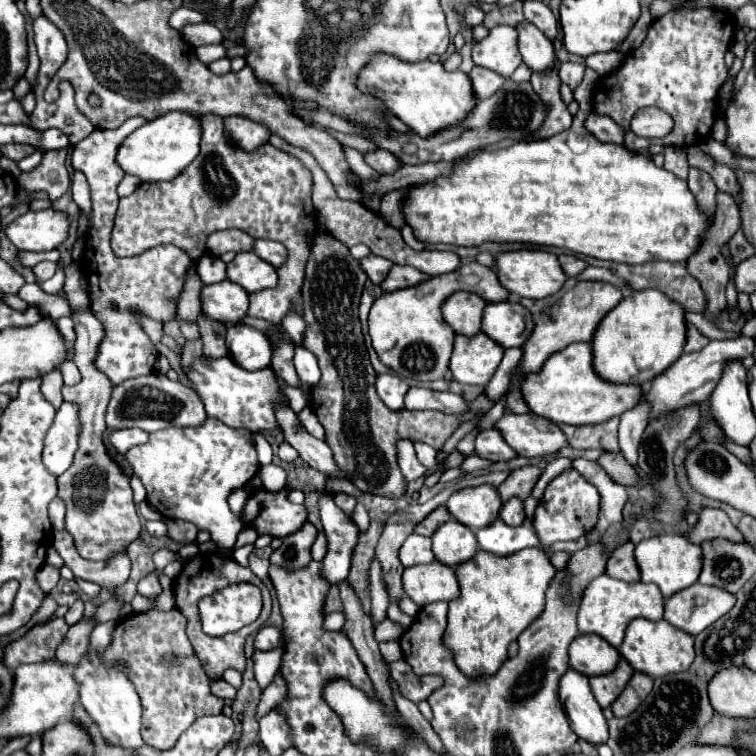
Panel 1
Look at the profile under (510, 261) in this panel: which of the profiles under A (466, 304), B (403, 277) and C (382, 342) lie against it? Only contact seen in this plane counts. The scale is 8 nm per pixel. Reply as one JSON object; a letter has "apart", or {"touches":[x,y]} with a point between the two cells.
{"A":"apart","B":"apart","C":{"touches":[501,282]}}

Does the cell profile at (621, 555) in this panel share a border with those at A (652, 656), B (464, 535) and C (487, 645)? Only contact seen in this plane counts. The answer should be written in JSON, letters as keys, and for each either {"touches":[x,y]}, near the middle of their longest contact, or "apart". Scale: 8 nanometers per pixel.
{"A":"apart","B":"apart","C":"apart"}

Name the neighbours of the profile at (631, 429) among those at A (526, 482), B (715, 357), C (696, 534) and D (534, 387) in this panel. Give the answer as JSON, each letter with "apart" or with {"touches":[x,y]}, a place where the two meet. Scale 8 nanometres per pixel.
{"A":"apart","B":{"touches":[648,403]},"C":"apart","D":{"touches":[634,405]}}

